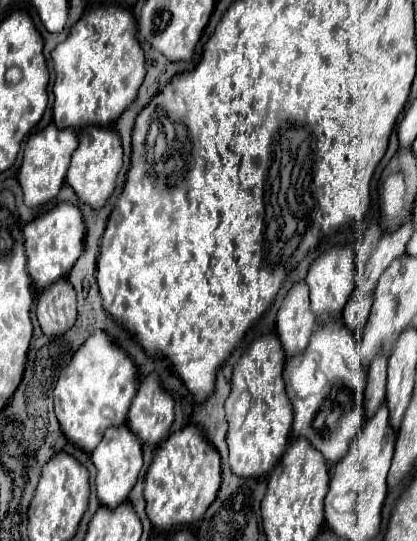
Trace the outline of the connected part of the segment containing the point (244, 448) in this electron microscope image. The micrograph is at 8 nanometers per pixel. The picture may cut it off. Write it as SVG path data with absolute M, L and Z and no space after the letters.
M268 334L252 342L234 366L230 380L232 392L226 400L226 418L230 426L226 442L230 448L230 468L240 478L260 478L272 472L290 442L294 412L282 380L284 364L286 356L278 336Z

